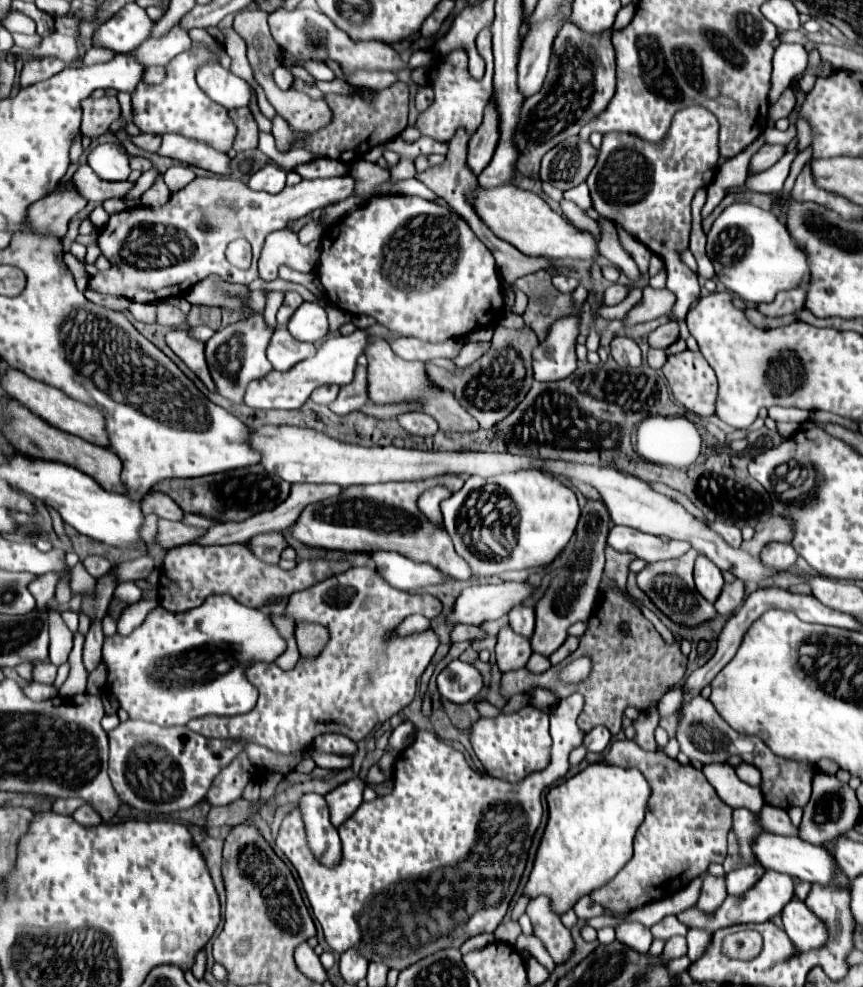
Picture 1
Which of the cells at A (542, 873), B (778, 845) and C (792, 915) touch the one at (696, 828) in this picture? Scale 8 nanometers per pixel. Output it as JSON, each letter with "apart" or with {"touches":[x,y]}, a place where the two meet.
{"A":{"touches":[637,827]},"B":"apart","C":"apart"}

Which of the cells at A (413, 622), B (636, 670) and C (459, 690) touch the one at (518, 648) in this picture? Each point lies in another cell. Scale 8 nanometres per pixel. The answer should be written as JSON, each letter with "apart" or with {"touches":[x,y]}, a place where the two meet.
{"A":"apart","B":{"touches":[515,669]},"C":"apart"}

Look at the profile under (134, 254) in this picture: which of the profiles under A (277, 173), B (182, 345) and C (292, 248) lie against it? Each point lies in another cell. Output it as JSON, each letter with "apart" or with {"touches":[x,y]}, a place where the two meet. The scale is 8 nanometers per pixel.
{"A":{"touches":[264,191]},"B":"apart","C":{"touches":[263,245]}}

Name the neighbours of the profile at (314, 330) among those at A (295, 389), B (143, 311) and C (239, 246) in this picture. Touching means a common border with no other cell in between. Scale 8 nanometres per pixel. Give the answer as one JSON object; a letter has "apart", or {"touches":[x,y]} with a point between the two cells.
{"A":{"touches":[323,339]},"B":"apart","C":"apart"}

